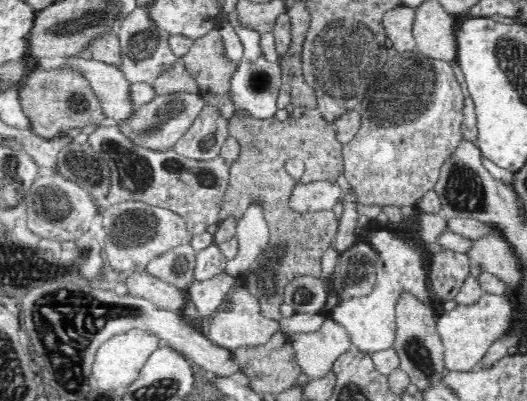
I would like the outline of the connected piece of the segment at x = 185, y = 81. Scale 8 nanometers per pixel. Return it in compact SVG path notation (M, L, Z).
M179 58L175 65L161 73L158 78L155 78L151 84L159 96L176 96L181 92L200 95L200 87L185 69L182 58Z

